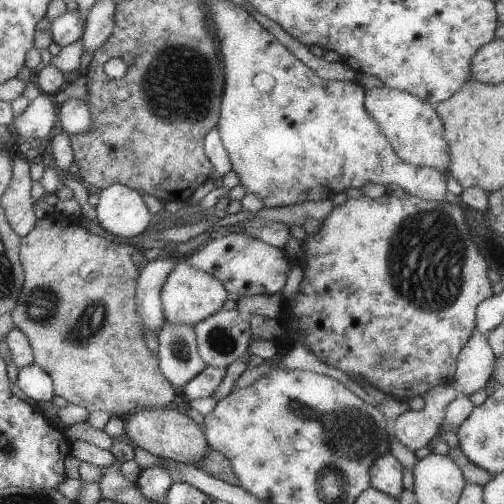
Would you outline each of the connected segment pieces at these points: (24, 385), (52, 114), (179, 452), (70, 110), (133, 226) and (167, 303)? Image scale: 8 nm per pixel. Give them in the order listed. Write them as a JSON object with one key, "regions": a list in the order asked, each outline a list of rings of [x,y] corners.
{"regions":[[[[35,362],[19,369],[16,384],[40,406],[47,406],[55,395],[52,378]]],[[[41,93],[24,108],[23,114],[13,118],[12,127],[20,140],[45,140],[56,124],[56,106],[51,95]]],[[[171,407],[166,408],[141,408],[125,416],[128,438],[148,450],[155,456],[178,462],[179,464],[194,465],[195,467],[204,460],[209,453],[210,444],[207,442],[206,432],[200,424],[196,423],[186,413],[182,414]]],[[[70,98],[70,100],[62,102],[59,116],[62,128],[70,135],[84,134],[94,128],[92,109],[88,102],[80,100],[80,98],[78,100]]],[[[115,183],[99,193],[95,206],[104,232],[118,240],[131,239],[150,228],[150,207],[132,187]]],[[[191,263],[176,264],[176,268],[170,272],[161,290],[165,320],[168,320],[170,324],[194,326],[204,318],[216,314],[222,308],[222,304],[228,298],[226,289],[215,275],[208,274],[207,271],[200,270],[198,267],[192,266]]]]}

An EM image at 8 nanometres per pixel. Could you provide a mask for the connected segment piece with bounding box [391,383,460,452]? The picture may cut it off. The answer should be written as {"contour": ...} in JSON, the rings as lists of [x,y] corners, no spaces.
{"contour":[[[451,383],[436,385],[427,390],[423,394],[424,408],[419,411],[408,409],[402,412],[391,423],[392,435],[412,452],[425,447],[440,433],[440,425],[444,422],[444,410],[459,394]]]}

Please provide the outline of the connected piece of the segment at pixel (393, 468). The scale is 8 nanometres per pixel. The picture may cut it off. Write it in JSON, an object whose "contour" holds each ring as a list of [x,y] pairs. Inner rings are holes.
{"contour":[[[390,451],[380,454],[371,466],[371,486],[399,499],[402,493],[402,464]]]}

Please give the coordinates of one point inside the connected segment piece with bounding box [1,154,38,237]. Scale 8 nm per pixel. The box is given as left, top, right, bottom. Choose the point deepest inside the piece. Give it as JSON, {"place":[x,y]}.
{"place":[20,207]}

